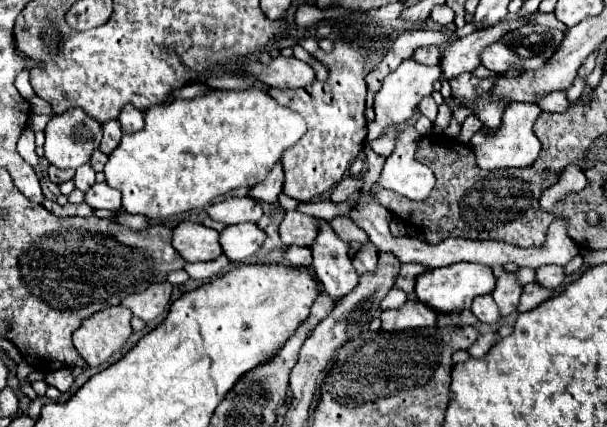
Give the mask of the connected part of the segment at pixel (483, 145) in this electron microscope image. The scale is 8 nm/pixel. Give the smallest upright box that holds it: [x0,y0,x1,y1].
[470,103,542,171]

